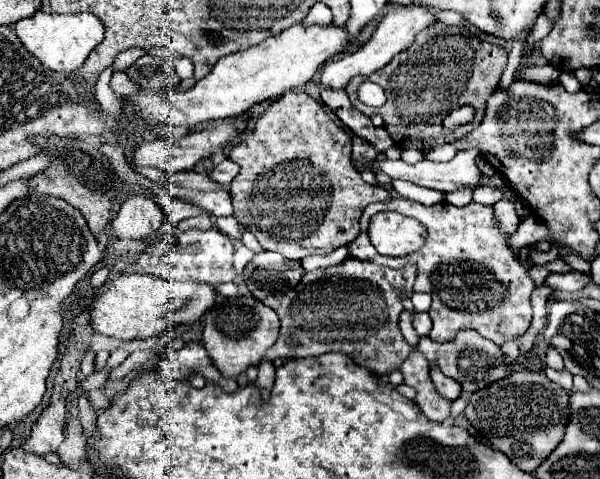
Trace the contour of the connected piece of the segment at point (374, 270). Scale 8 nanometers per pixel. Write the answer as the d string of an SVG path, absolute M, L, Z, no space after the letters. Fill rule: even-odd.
M353 257L335 267L305 273L295 289L263 301L281 319L281 335L265 353L265 359L315 357L329 351L343 351L361 367L377 375L389 375L413 351L399 331L399 315L405 311L401 295L413 295L413 281L413 265L391 269Z

